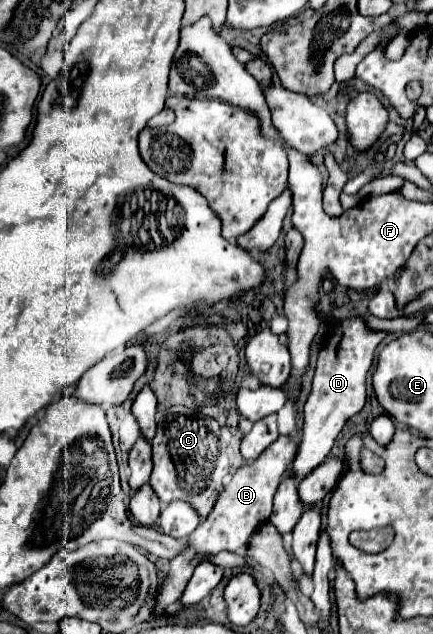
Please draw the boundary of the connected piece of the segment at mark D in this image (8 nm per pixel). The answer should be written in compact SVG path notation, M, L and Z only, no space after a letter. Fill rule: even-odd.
M346 317L334 325L328 343L318 355L312 391L304 405L304 437L298 457L292 465L292 477L304 479L312 473L330 453L344 423L356 415L366 403L366 375L374 361L374 351L386 337L386 331L374 331L366 325L364 317Z

